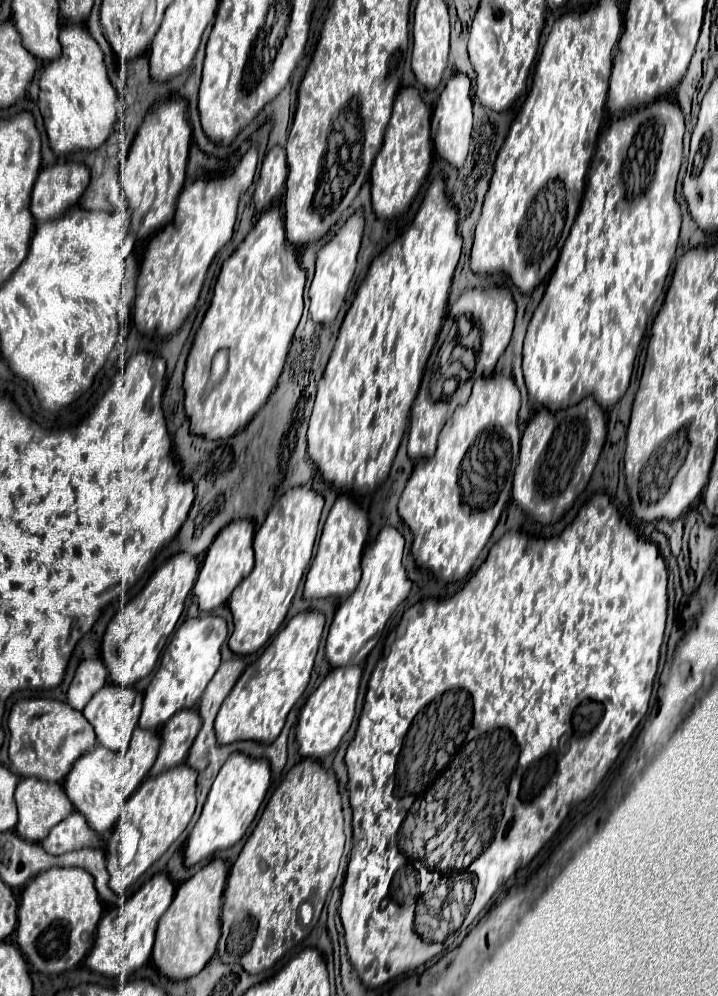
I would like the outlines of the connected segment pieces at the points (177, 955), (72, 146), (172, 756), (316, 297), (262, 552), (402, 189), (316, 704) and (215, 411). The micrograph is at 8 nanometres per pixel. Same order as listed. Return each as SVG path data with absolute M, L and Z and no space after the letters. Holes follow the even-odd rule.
M211 860L197 874L185 880L167 914L159 920L155 930L155 946L153 946L153 964L171 980L185 980L203 970L203 966L213 958L217 950L217 942L221 936L221 906L223 892L227 882L227 864L225 860Z
M61 26L59 34L61 56L51 60L39 80L39 108L49 134L49 144L55 154L73 150L91 150L101 146L113 132L117 118L117 92L111 86L103 62L103 50L87 32L85 26Z
M195 708L191 710L179 710L175 718L169 718L161 732L161 750L157 756L155 766L151 768L151 774L165 772L181 762L185 762L187 752L197 738L201 730L201 716Z
M357 210L347 218L343 228L317 252L317 266L315 266L315 276L309 288L309 298L311 298L311 318L313 322L333 322L341 304L345 302L345 294L349 288L349 282L353 278L355 266L357 266L357 252L361 246L361 236L363 236L363 210Z
M295 486L287 490L277 504L269 510L265 522L255 534L255 568L251 574L233 590L229 608L235 630L229 638L229 648L235 654L253 654L265 646L279 626L283 624L289 604L297 592L303 572L311 560L319 516L323 508L323 496L309 486Z
M403 88L393 104L393 116L385 130L383 146L371 168L371 196L373 210L379 218L391 218L401 214L413 202L417 190L421 188L425 174L431 164L431 110L419 98L415 88Z
M339 666L333 668L325 680L319 684L319 688L309 696L305 702L299 722L297 722L297 742L299 742L299 754L305 758L323 758L329 756L341 742L341 738L347 734L353 716L355 716L355 702L357 702L357 690L361 680L361 668L359 666Z
M273 204L259 216L251 232L241 242L241 246L223 262L223 270L219 272L209 310L195 334L183 382L185 412L191 420L191 432L201 434L209 440L231 438L237 430L245 428L249 420L259 412L259 408L267 402L269 394L277 386L277 380L283 372L287 350L303 312L303 288L305 288L305 270L299 266L295 246L287 242L285 248L283 218L279 206ZM219 348L229 350L229 368L225 378L217 386L209 388L209 366L213 354Z

